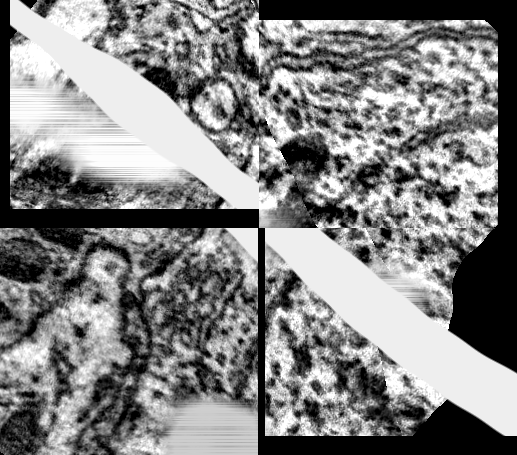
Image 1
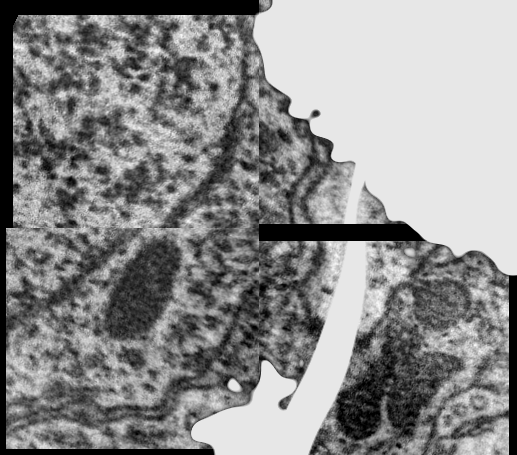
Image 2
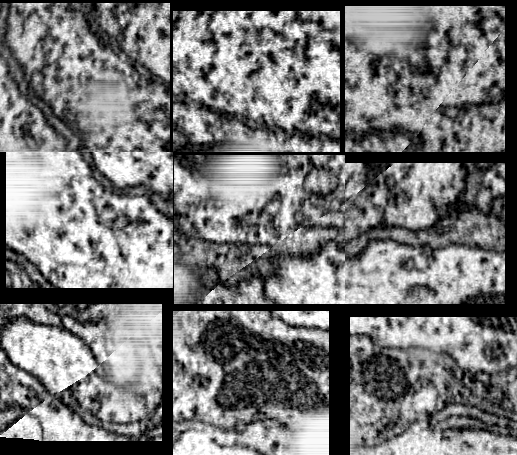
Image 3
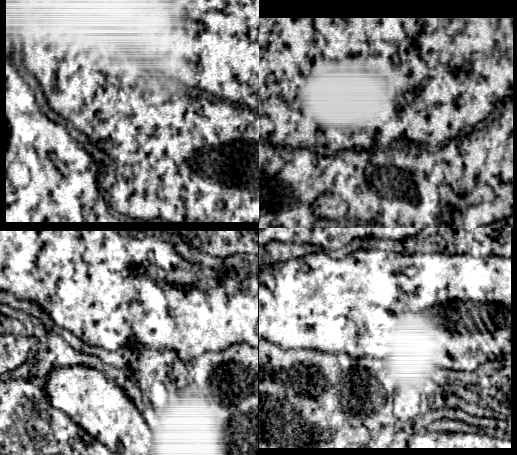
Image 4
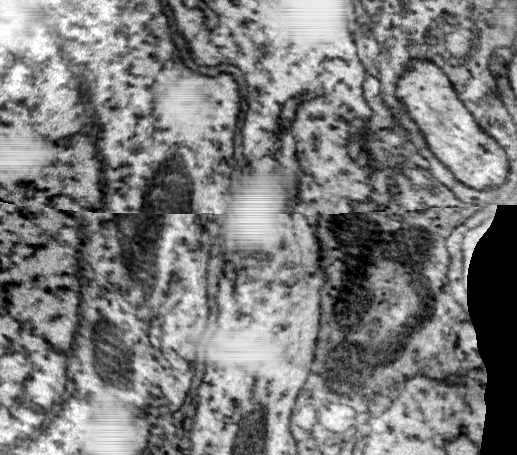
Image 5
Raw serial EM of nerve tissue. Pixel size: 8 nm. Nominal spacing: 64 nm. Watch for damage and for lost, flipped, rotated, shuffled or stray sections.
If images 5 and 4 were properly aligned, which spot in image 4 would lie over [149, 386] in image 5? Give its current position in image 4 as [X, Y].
[408, 223]

